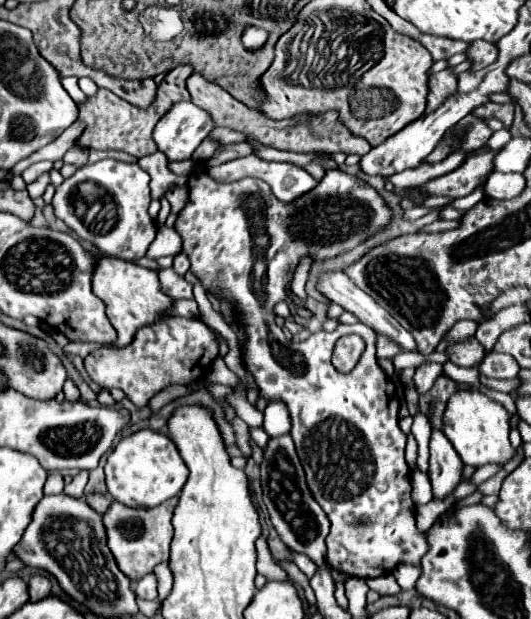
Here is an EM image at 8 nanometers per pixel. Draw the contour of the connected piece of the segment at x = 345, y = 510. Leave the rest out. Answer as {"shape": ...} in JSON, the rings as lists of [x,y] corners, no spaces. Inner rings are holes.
{"shape":[[[339,168],[327,170],[323,180],[313,190],[293,202],[279,202],[271,188],[257,178],[243,178],[231,184],[187,182],[187,188],[187,206],[179,212],[175,222],[175,230],[183,238],[183,252],[189,256],[191,272],[205,286],[207,294],[223,298],[233,306],[239,332],[243,334],[243,348],[247,354],[245,362],[259,386],[259,396],[267,402],[281,400],[289,408],[289,434],[305,468],[307,484],[331,520],[331,532],[325,540],[327,564],[355,578],[389,574],[395,566],[399,566],[399,562],[417,564],[427,552],[427,542],[415,528],[415,506],[409,484],[411,468],[403,456],[407,436],[399,428],[399,400],[395,396],[395,384],[387,378],[375,358],[375,332],[363,324],[339,324],[333,332],[320,330],[312,334],[315,338],[293,342],[285,340],[281,328],[275,324],[273,312],[277,302],[289,298],[293,272],[303,258],[309,256],[313,262],[323,262],[353,250],[393,222],[391,208],[373,186]],[[345,334],[359,334],[367,344],[359,364],[351,372],[339,372],[331,362],[333,346]]]}

